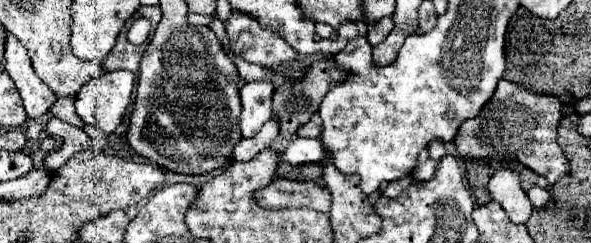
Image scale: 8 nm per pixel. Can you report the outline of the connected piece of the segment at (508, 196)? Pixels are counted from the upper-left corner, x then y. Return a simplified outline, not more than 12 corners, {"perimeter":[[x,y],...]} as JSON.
{"perimeter":[[498,170],[488,184],[512,224],[532,212],[516,170]]}

